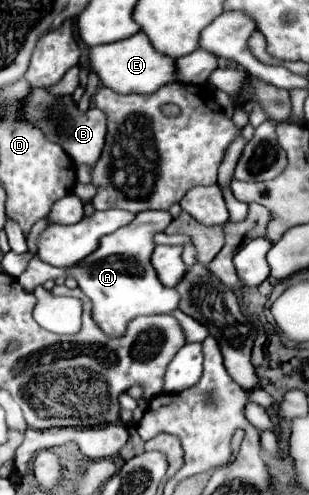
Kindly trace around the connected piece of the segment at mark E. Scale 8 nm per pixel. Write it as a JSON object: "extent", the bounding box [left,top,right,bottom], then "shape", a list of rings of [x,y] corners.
{"extent":[89,32,175,94],"shape":[[[137,32],[119,42],[89,48],[89,64],[91,72],[97,74],[101,84],[119,94],[151,94],[163,84],[175,82],[175,60],[155,52],[149,38],[143,32]]]}

